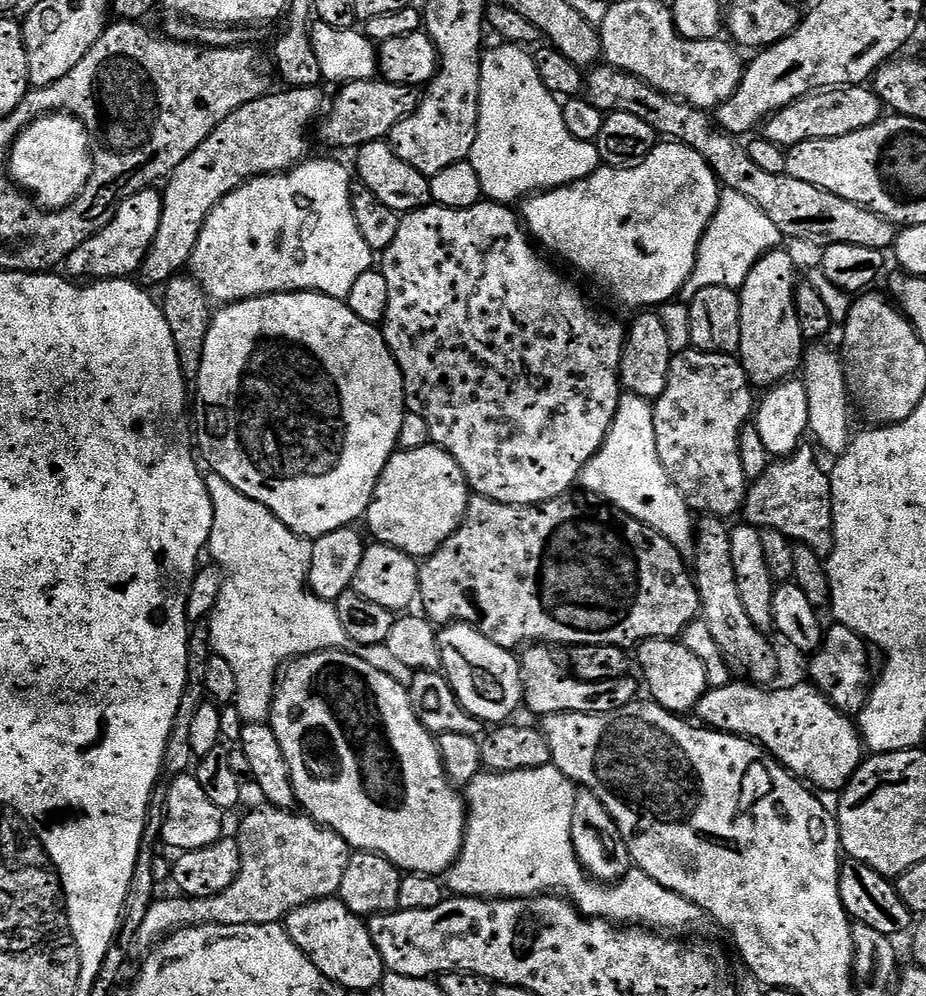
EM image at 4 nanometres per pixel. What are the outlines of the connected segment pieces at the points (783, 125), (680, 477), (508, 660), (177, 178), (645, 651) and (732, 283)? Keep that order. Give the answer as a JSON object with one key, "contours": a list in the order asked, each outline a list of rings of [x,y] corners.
{"contours":[[[[871,87],[830,88],[795,100],[790,106],[769,116],[762,125],[762,136],[763,139],[779,144],[787,150],[798,142],[818,138],[842,138],[842,134],[866,130],[866,126],[874,126],[874,122],[884,119],[885,115],[886,105]]],[[[695,350],[673,355],[666,390],[662,390],[660,397],[652,404],[654,438],[658,458],[666,474],[693,513],[704,512],[700,514],[708,518],[729,518],[744,507],[744,496],[750,482],[746,474],[742,474],[742,458],[738,458],[738,434],[749,423],[754,412],[752,391],[753,385],[735,355]]],[[[454,623],[437,631],[436,655],[439,671],[471,716],[477,716],[488,726],[499,726],[515,717],[512,715],[524,699],[524,686],[520,682],[522,669],[509,649],[490,642],[490,638],[469,624]]],[[[319,87],[290,88],[284,92],[269,94],[254,102],[246,102],[246,106],[238,106],[238,110],[221,122],[209,136],[177,166],[172,175],[167,177],[162,188],[162,222],[158,222],[158,234],[154,234],[154,242],[144,259],[139,275],[144,276],[143,283],[163,286],[174,276],[181,275],[191,265],[194,246],[198,246],[198,234],[202,234],[202,226],[206,218],[210,218],[210,210],[226,198],[235,188],[241,188],[255,176],[270,176],[273,172],[287,172],[296,167],[309,155],[308,131],[313,131],[314,125],[321,119],[326,108],[326,96],[320,93]]],[[[679,639],[640,641],[634,648],[634,664],[635,667],[636,664],[640,667],[640,672],[648,683],[648,692],[652,695],[649,697],[668,712],[695,713],[698,702],[708,693],[706,666]]],[[[721,191],[720,205],[710,226],[704,232],[702,242],[699,243],[695,268],[686,286],[680,291],[679,299],[689,304],[699,290],[709,286],[740,289],[753,266],[770,250],[779,249],[780,243],[782,237],[778,226],[774,226],[774,222],[766,218],[766,214],[758,205],[737,192]]]]}

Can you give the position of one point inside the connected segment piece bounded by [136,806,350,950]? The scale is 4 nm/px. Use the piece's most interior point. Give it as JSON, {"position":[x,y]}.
{"position":[288,860]}

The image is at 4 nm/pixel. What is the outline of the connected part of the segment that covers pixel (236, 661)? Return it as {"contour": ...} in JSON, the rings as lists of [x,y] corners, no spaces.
{"contour":[[[209,471],[204,481],[214,506],[214,526],[206,552],[224,575],[216,605],[206,623],[211,651],[226,658],[234,672],[237,683],[234,709],[241,721],[265,723],[272,715],[272,699],[276,697],[282,665],[311,652],[342,649],[390,678],[400,680],[405,675],[405,668],[383,644],[357,646],[349,642],[338,622],[335,603],[309,592],[306,577],[310,544],[305,537],[291,532],[262,502],[234,490],[217,472]]]}

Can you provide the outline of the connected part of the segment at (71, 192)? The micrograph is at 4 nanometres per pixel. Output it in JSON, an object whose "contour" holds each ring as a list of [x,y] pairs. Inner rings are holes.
{"contour":[[[45,114],[32,124],[28,125],[23,132],[17,136],[16,141],[12,144],[12,155],[8,157],[8,171],[15,183],[19,185],[25,193],[31,194],[34,197],[35,203],[45,210],[59,210],[64,208],[79,196],[80,192],[86,186],[86,182],[92,173],[92,149],[90,147],[90,133],[85,128],[82,121],[76,119],[71,114]]]}

